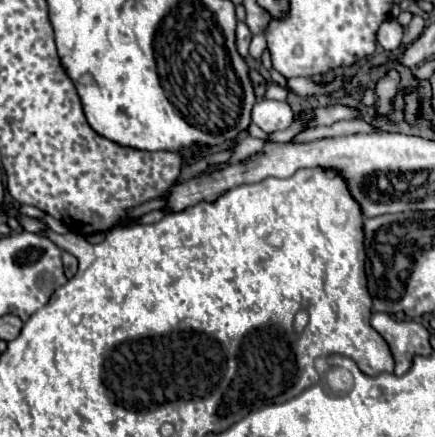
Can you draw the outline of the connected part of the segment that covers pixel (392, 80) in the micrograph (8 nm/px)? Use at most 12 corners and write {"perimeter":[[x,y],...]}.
{"perimeter":[[391,69],[379,81],[379,113],[393,109],[399,75]]}

